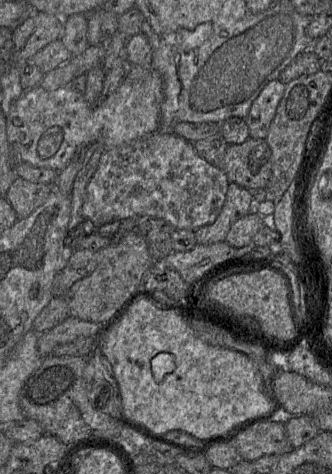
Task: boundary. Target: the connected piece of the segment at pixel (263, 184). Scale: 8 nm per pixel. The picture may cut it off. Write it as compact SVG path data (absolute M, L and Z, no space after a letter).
M249 137L241 144L230 144L223 159L223 170L229 183L246 189L267 188L271 176L271 150L265 139Z

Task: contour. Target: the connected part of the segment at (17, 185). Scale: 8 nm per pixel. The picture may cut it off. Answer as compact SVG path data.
M17 177L9 187L5 198L18 218L26 218L45 203L52 188L53 185L33 183Z

